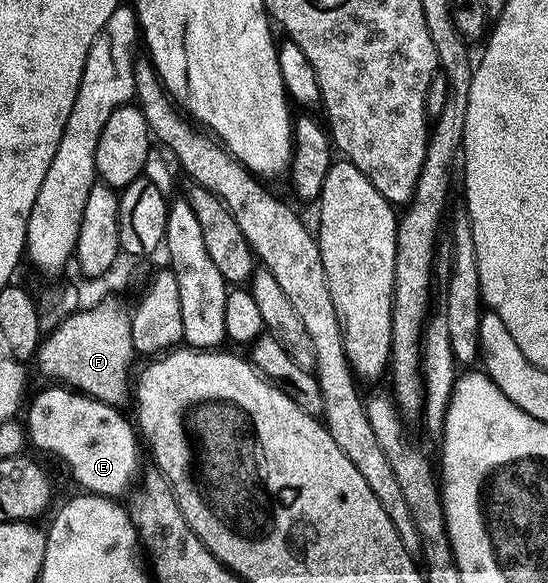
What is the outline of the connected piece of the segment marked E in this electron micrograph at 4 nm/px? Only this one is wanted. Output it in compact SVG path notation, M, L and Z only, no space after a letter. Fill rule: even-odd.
M50 386L47 392L42 392L34 400L30 408L30 436L34 444L42 452L51 452L54 456L63 456L70 464L70 472L79 484L79 489L95 496L107 498L122 498L130 488L130 476L138 472L138 444L139 437L136 428L122 417L123 413L117 408L108 406L104 402L87 396L66 386Z

